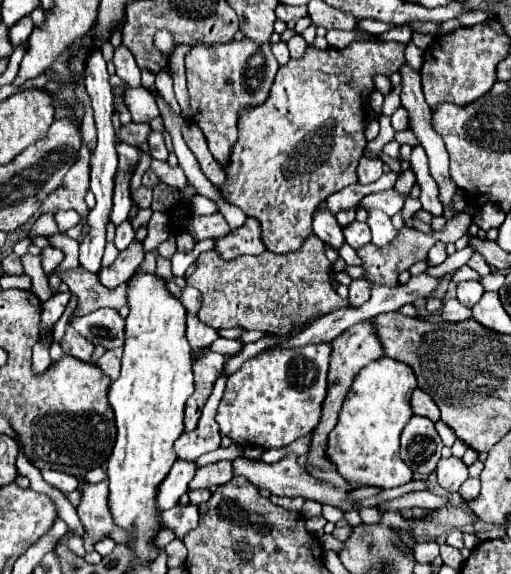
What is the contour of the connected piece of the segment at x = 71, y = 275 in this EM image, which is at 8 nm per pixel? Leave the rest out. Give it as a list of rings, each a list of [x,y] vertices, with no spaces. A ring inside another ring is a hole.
[[[76,267],[62,275],[64,283],[68,283],[70,293],[78,297],[78,307],[74,313],[90,313],[100,307],[120,309],[126,305],[126,285],[118,285],[116,289],[108,289],[100,283],[96,273],[88,273],[84,267]]]

